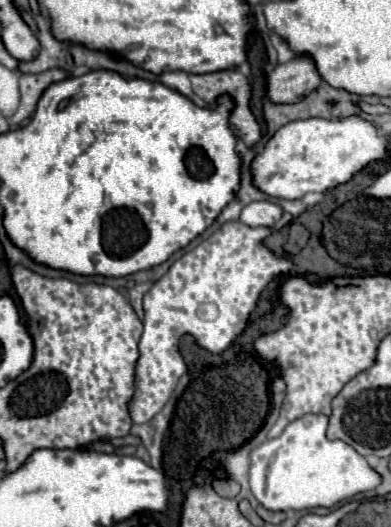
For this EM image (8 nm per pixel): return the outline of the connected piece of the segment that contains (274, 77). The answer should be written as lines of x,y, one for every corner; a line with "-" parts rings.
297,54
287,64
277,64
269,74
267,96
273,102
299,102
321,84
321,74
311,56

